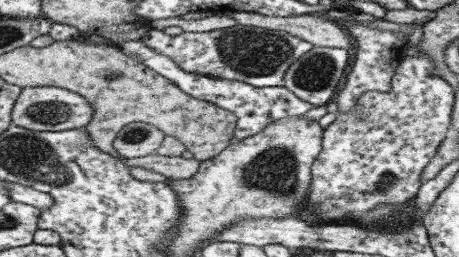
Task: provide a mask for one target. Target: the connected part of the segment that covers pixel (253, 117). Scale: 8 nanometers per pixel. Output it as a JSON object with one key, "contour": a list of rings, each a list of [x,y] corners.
{"contour":[[[142,39],[125,41],[118,46],[126,55],[133,56],[133,58],[137,57],[142,65],[152,68],[157,74],[175,83],[185,94],[199,100],[212,102],[225,110],[231,111],[237,117],[236,129],[234,130],[235,138],[244,139],[253,136],[272,122],[282,120],[285,117],[301,117],[314,107],[283,86],[258,87],[246,82],[213,78],[210,75],[183,70],[175,64],[174,60],[147,46]]]}

